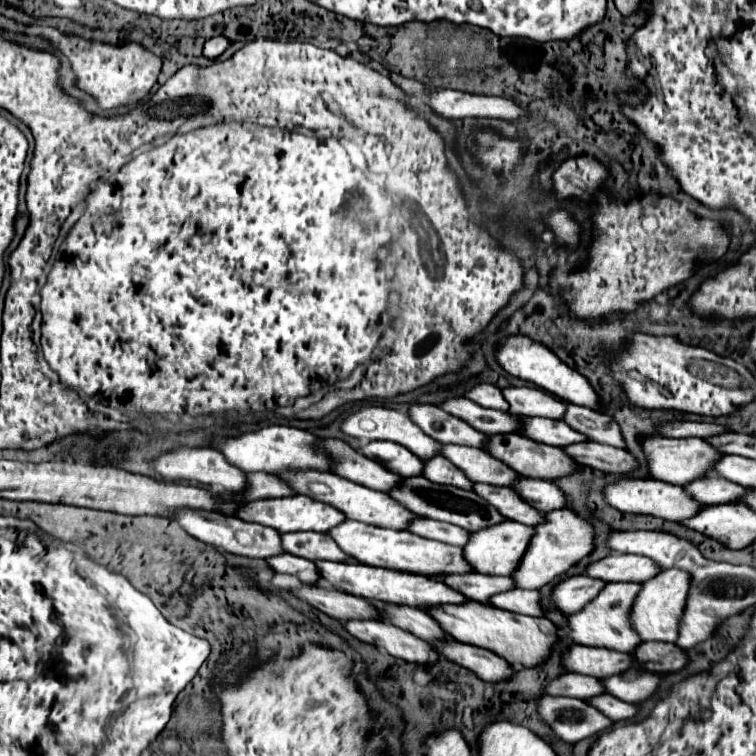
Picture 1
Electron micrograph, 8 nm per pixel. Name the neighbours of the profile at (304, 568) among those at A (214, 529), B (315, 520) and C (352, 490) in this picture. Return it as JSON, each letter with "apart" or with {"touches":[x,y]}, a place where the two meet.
{"A":{"touches":[275,555]},"B":"apart","C":"apart"}

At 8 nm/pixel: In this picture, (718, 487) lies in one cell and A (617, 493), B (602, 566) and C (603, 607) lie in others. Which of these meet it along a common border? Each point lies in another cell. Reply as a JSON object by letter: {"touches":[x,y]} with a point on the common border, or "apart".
{"A":{"touches":[692,497]},"B":"apart","C":"apart"}

